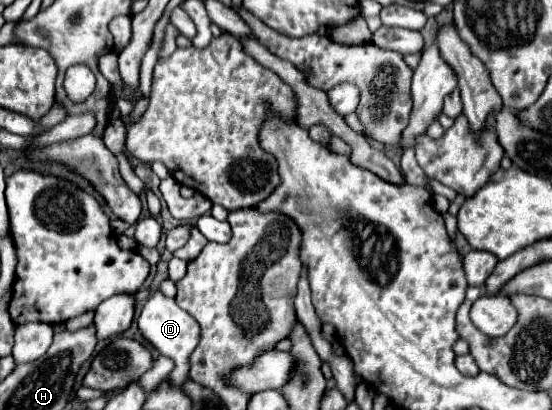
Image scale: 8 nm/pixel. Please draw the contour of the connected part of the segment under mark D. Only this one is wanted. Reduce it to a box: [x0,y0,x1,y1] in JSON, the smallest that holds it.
[139,291,201,383]

